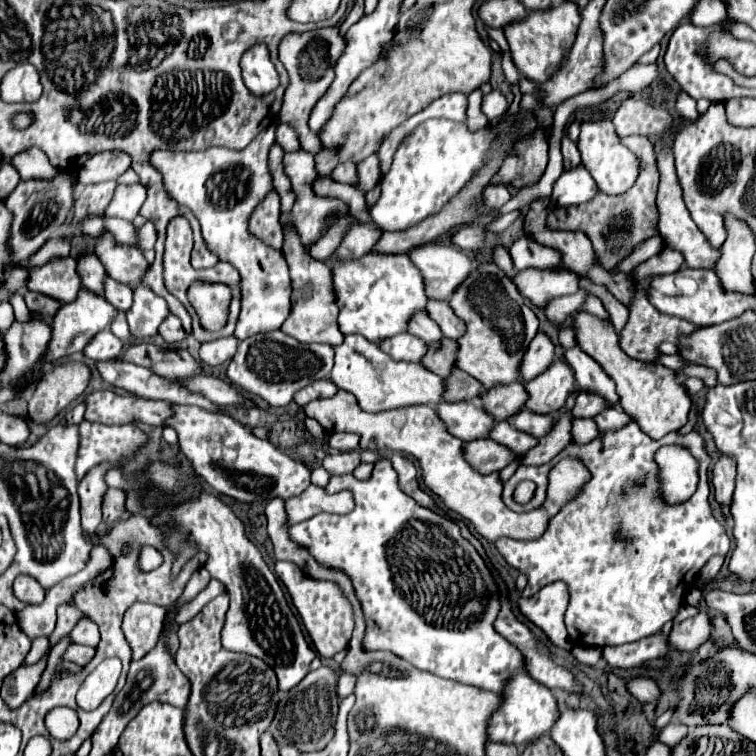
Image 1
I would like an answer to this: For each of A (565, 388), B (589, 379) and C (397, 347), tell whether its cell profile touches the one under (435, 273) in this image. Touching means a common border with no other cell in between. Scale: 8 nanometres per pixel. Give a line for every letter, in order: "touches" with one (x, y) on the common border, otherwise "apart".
A: apart
B: apart
C: apart

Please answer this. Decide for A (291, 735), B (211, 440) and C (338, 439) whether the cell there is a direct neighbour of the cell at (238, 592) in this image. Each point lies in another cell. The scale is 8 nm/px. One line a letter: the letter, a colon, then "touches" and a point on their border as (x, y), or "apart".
A: touches (300, 681)
B: touches (214, 492)
C: apart

